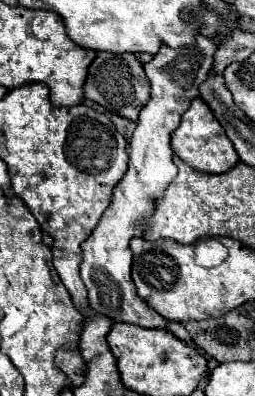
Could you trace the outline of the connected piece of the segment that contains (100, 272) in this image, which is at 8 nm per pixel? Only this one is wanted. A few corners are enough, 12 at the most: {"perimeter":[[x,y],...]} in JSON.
{"perimeter":[[217,45],[163,49],[129,169],[81,243],[89,305],[111,321],[167,321],[137,295],[129,241],[177,175],[171,133]]}

